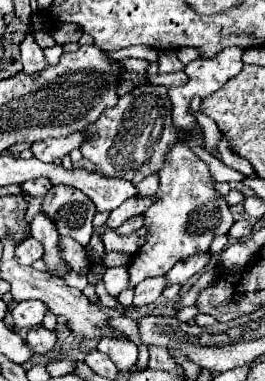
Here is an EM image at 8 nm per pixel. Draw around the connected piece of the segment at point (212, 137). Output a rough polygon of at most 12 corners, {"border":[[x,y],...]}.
{"border":[[189,110],[203,130],[204,147],[213,156],[222,138],[207,115]]}

